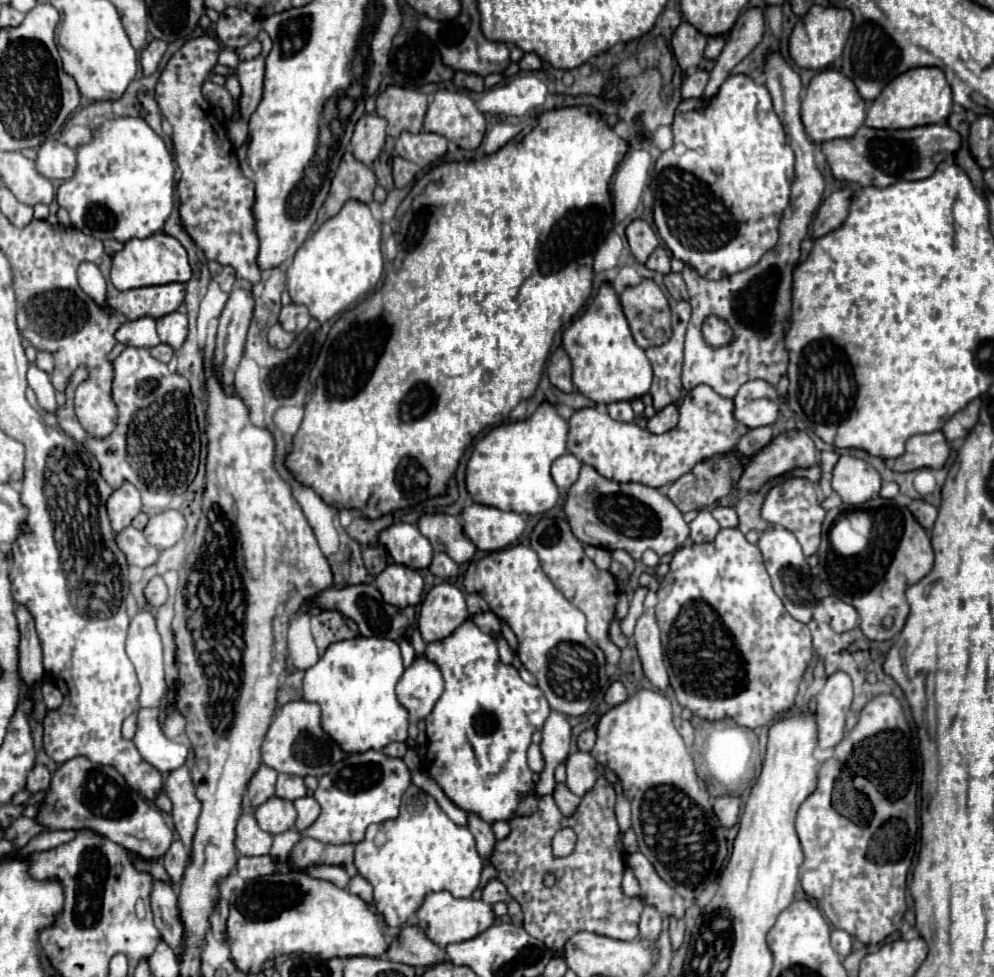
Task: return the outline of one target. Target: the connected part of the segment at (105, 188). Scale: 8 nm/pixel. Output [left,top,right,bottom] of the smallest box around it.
[57,117,175,241]

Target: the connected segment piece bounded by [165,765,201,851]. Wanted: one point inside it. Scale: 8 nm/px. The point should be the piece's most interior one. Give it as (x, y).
(186, 807)

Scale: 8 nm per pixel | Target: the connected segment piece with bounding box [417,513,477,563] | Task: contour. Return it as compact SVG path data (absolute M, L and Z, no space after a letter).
M423 515L417 523L419 531L433 543L435 551L447 553L455 563L467 563L473 559L477 547L463 533L459 517L451 515Z

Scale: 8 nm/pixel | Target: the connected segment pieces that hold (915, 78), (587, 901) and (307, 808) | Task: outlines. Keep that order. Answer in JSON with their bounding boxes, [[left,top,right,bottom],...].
[[867,67,953,129],[491,777,643,957],[293,795,321,831]]

